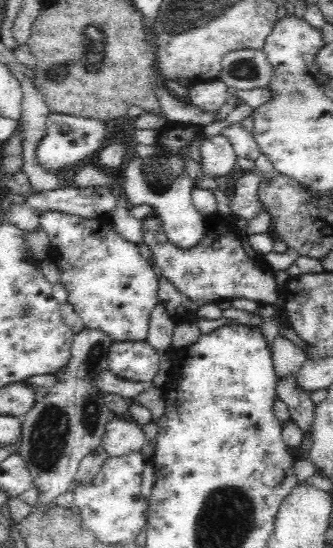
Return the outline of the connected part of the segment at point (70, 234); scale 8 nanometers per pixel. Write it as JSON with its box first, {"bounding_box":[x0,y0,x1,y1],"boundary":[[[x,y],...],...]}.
{"bounding_box":[38,211,159,342],"boundary":[[[46,211],[38,216],[38,224],[50,240],[50,253],[47,257],[56,264],[60,271],[59,281],[68,290],[68,303],[82,318],[88,329],[101,329],[114,342],[145,341],[149,332],[152,309],[159,301],[159,277],[152,270],[152,262],[140,256],[137,245],[122,239],[114,232],[106,216],[79,218],[58,211]]]}

